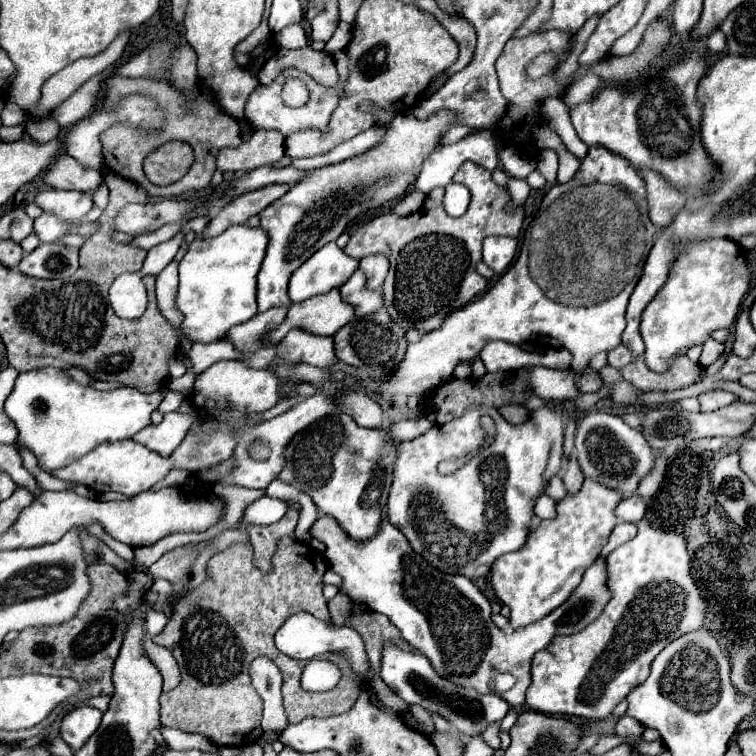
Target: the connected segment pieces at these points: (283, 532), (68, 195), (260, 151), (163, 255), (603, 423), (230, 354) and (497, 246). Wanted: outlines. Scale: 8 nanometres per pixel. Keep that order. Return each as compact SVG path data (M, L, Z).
M289 508L283 520L271 524L271 526L249 526L245 532L249 534L251 546L253 546L253 564L261 572L271 570L271 556L275 554L277 542L283 536L291 536L297 524L299 512L295 508Z
M45 190L35 196L35 204L47 212L55 212L67 222L79 224L83 216L91 210L93 200L89 192L77 190Z
M255 130L253 138L237 148L223 148L217 156L217 168L227 172L249 172L253 168L283 158L285 136L275 130Z
M175 236L171 238L169 242L163 242L163 244L157 244L155 248L151 248L147 252L147 258L145 258L145 264L141 268L141 272L145 274L151 274L151 276L159 276L159 272L173 260L173 256L177 254L179 250L179 244L181 244L183 236Z
M591 410L579 420L575 450L577 450L579 466L583 468L583 474L613 490L619 490L623 498L631 496L637 490L639 480L651 470L655 460L653 450L647 446L647 440L639 430L629 428L619 416L613 416L601 410Z
M217 340L217 342L211 342L211 344L195 342L193 348L189 350L187 358L191 362L191 372L201 374L203 370L207 370L211 364L215 364L219 360L239 358L239 352L233 348L231 342L225 342L225 340Z
M489 236L483 240L483 262L495 272L503 274L517 250L517 240L509 236Z

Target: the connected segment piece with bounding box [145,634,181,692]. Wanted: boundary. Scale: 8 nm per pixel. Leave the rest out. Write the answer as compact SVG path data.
M149 634L145 636L145 650L147 650L147 656L155 662L155 666L159 668L159 672L161 672L161 676L163 676L163 680L165 680L165 682L163 682L163 692L173 690L173 688L179 684L179 680L181 680L181 672L179 672L179 668L177 668L175 658L171 656L171 650L153 644Z

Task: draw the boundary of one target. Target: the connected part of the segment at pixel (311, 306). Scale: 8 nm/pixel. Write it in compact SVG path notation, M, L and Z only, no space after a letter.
M333 288L331 292L325 292L321 296L311 296L305 302L293 304L287 312L287 318L283 320L277 330L271 332L269 340L279 342L291 328L303 328L311 334L319 336L333 336L339 328L343 328L355 314L355 308L351 304L343 304L343 298L339 296L339 288Z

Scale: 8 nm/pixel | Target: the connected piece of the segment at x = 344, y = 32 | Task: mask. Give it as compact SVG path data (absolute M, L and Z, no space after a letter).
M339 22L335 34L333 34L331 40L325 44L325 50L327 50L329 54L335 54L335 52L343 50L343 48L349 44L349 40L351 40L351 26L345 24L345 22Z

